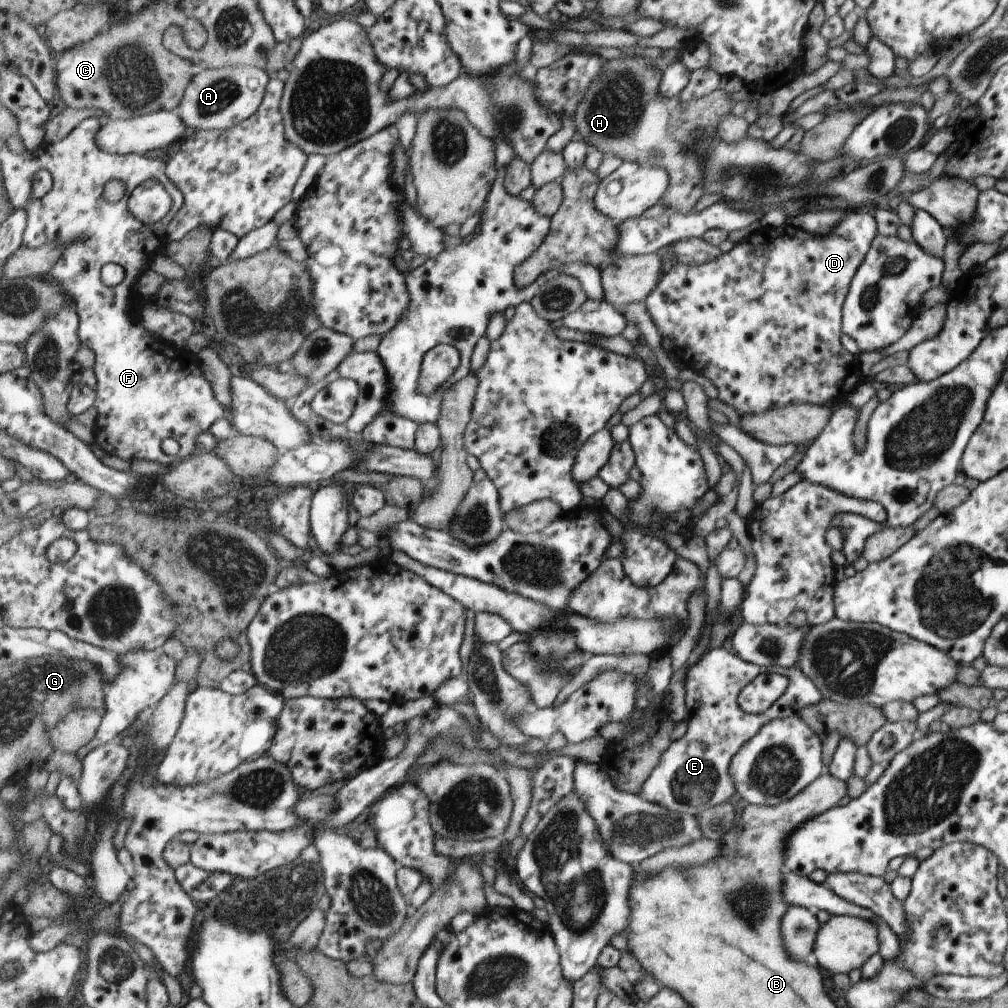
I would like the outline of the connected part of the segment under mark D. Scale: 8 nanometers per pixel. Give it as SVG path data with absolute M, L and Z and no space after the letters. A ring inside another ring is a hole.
M864 210L860 213L849 213L827 235L814 235L785 222L777 227L755 226L754 231L749 233L745 239L735 243L731 250L721 253L717 259L713 259L709 263L702 265L677 263L671 270L664 270L662 277L642 302L660 338L667 338L671 342L671 350L677 357L679 366L706 377L716 388L717 400L729 404L739 416L762 413L773 406L784 407L793 403L823 405L825 400L835 398L835 394L845 394L845 390L849 390L847 386L851 386L851 382L859 378L859 366L855 362L855 356L851 356L839 344L839 320L842 320L841 304L843 304L849 283L857 267L861 264L871 240L877 234L877 226L872 213L864 212Z

